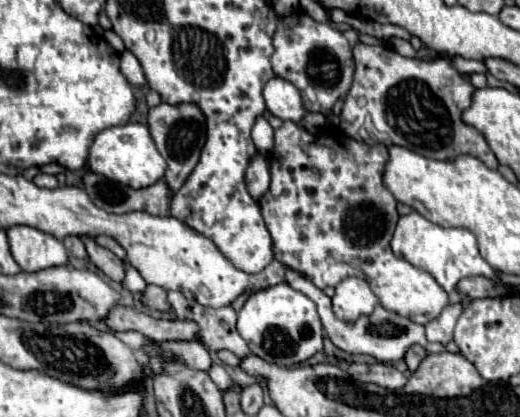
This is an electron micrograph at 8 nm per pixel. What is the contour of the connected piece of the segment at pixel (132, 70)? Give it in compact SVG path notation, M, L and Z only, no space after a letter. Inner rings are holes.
M124 50L122 56L120 56L120 70L122 70L122 74L126 76L126 80L134 88L142 88L142 86L148 84L146 82L146 76L144 76L144 70L142 70L142 66L138 62L138 58L132 52L128 52L128 50Z

